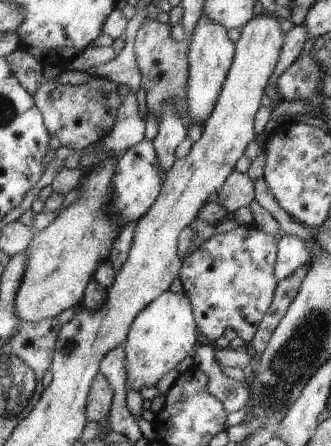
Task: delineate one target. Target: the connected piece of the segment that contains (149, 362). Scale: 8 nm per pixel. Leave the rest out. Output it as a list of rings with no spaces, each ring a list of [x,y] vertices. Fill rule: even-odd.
[[[170,290],[159,295],[132,322],[130,335],[122,345],[125,349],[127,389],[140,392],[145,387],[155,386],[170,369],[184,367],[184,359],[188,359],[188,355],[193,356],[199,345],[199,324],[188,296]]]

